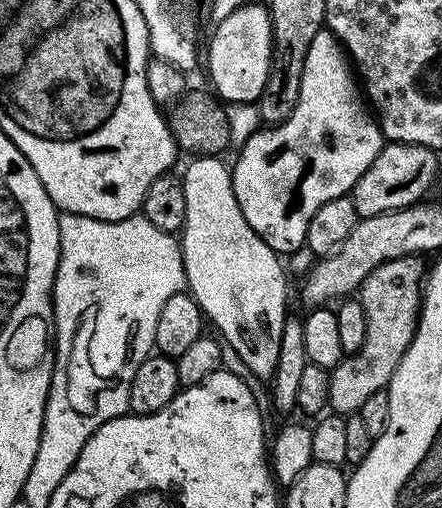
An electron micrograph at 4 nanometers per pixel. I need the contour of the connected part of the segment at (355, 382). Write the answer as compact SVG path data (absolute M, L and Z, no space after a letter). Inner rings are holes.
M419 256L403 257L382 263L382 267L374 267L370 275L361 283L358 299L366 311L366 343L358 353L349 353L339 365L333 367L328 374L330 391L328 392L328 409L336 415L359 414L362 403L374 395L374 391L387 389L392 382L394 371L398 363L402 363L402 355L410 347L416 334L416 325L420 322L420 303L422 300L422 286L426 280L426 265Z

